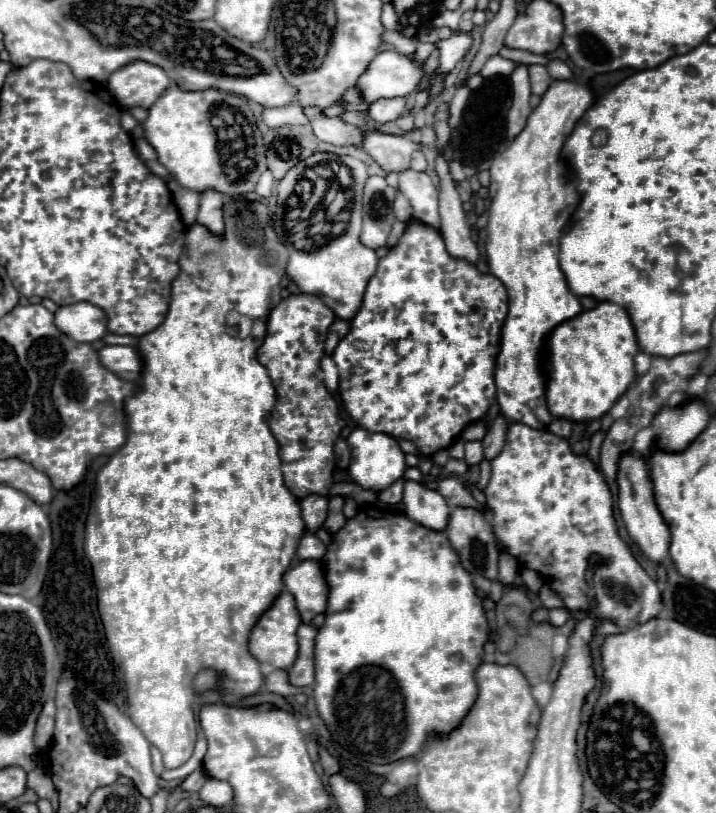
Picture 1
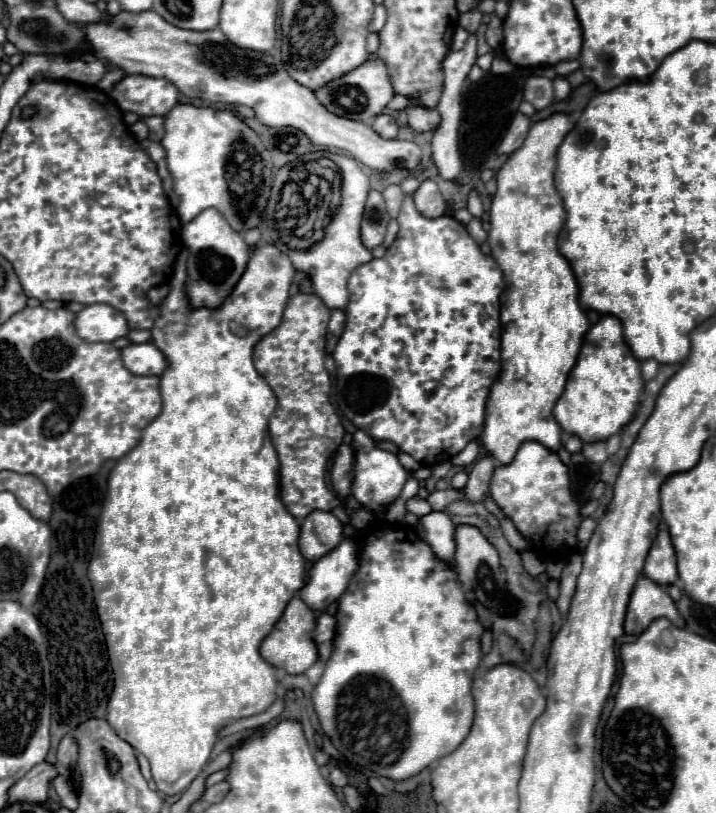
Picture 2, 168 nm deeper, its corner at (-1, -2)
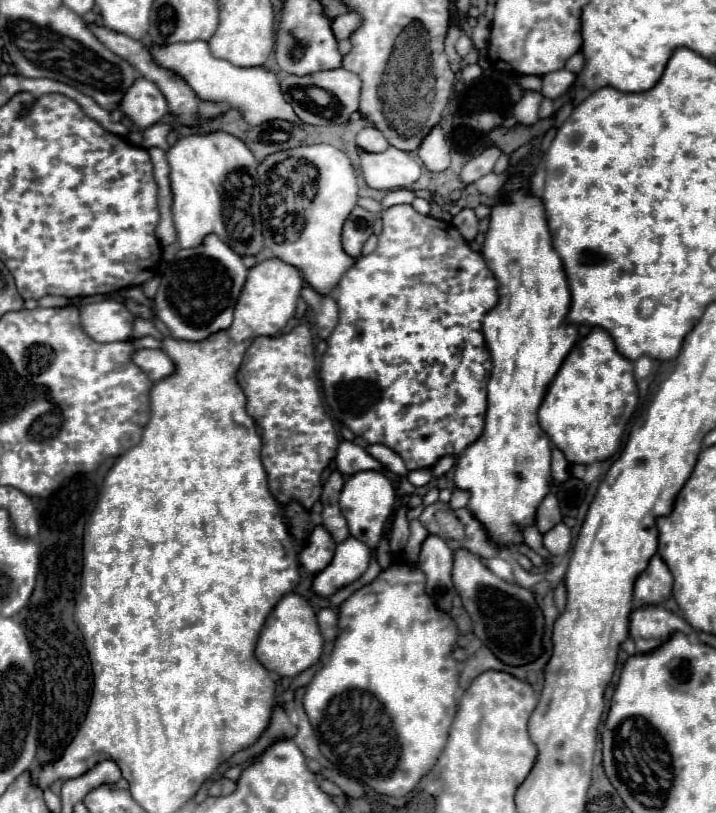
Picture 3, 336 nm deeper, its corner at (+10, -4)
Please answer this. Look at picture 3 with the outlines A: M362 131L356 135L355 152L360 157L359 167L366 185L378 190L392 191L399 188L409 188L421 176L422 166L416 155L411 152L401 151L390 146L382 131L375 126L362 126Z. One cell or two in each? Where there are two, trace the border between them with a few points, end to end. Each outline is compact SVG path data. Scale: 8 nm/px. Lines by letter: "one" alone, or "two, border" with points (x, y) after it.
A: two, border (391, 146), (378, 152), (366, 151), (359, 147), (356, 148)

